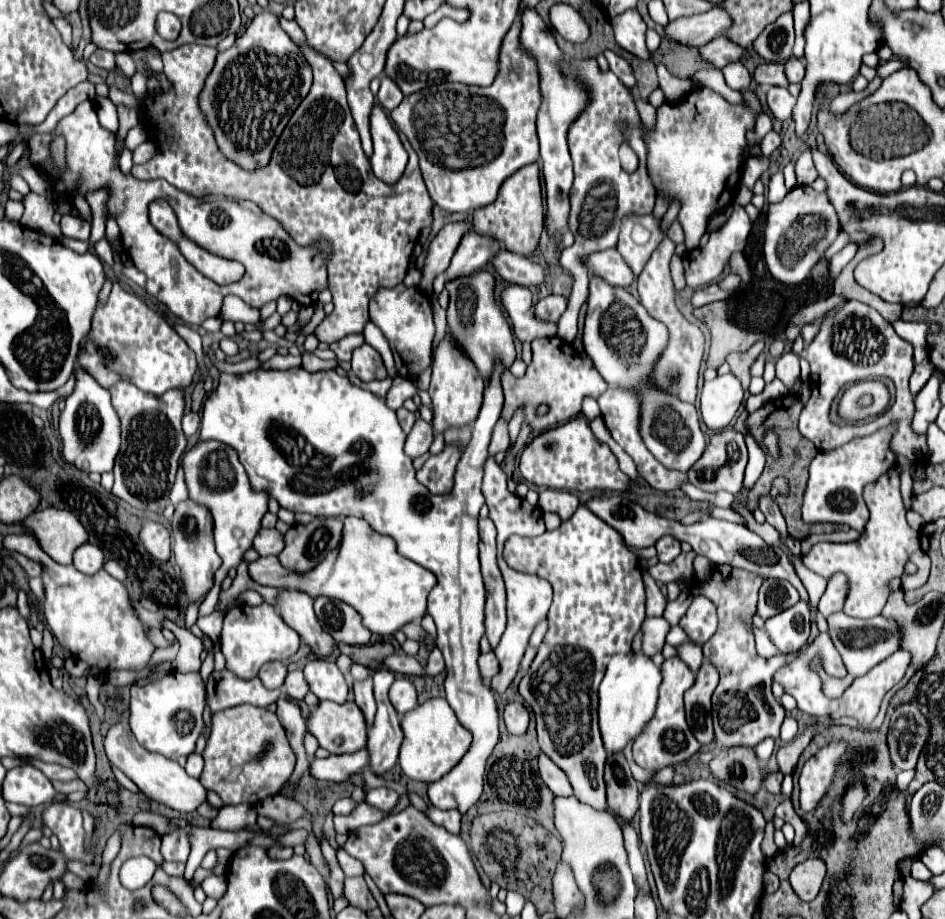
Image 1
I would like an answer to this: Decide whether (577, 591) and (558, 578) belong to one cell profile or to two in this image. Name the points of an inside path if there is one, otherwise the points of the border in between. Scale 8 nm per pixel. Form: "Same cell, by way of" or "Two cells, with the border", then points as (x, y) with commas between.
Same cell, by way of (569, 580)

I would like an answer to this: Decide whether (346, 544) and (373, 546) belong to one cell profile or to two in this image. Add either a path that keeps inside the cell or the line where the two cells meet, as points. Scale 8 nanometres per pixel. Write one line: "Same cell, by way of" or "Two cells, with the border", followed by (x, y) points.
Same cell, by way of (360, 544)

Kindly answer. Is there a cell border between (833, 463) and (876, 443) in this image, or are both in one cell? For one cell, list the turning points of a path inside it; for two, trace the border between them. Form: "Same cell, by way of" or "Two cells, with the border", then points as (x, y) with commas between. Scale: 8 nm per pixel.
Same cell, by way of (856, 466)

